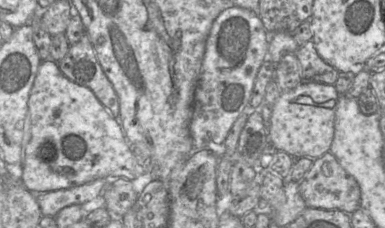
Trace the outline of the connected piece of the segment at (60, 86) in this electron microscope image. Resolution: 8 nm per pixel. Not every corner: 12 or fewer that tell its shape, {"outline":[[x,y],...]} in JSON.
{"outline":[[43,60],[20,182],[31,193],[136,180],[118,118]]}

